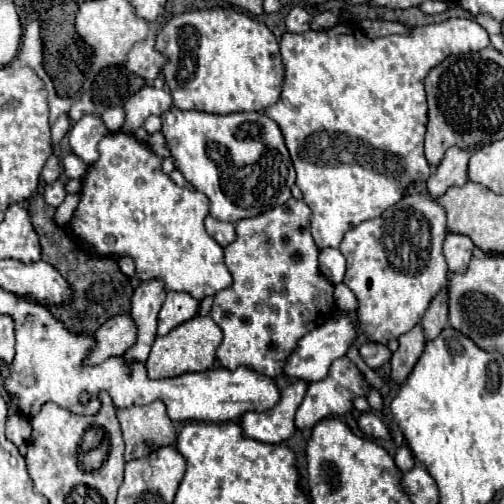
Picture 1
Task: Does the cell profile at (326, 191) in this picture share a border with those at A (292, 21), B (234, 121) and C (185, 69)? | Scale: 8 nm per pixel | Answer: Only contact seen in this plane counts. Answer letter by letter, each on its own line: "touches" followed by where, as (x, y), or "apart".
A: touches (297, 33)
B: touches (284, 143)
C: touches (283, 77)

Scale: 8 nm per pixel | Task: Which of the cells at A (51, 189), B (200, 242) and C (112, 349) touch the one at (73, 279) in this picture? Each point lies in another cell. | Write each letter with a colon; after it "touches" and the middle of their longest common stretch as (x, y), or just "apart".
A: touches (45, 201)
B: touches (85, 248)
C: touches (107, 320)

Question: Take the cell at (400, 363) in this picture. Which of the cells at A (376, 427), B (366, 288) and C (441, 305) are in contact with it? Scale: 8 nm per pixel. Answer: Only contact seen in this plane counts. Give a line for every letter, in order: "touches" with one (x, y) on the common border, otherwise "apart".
A: apart
B: touches (409, 331)
C: touches (423, 333)

